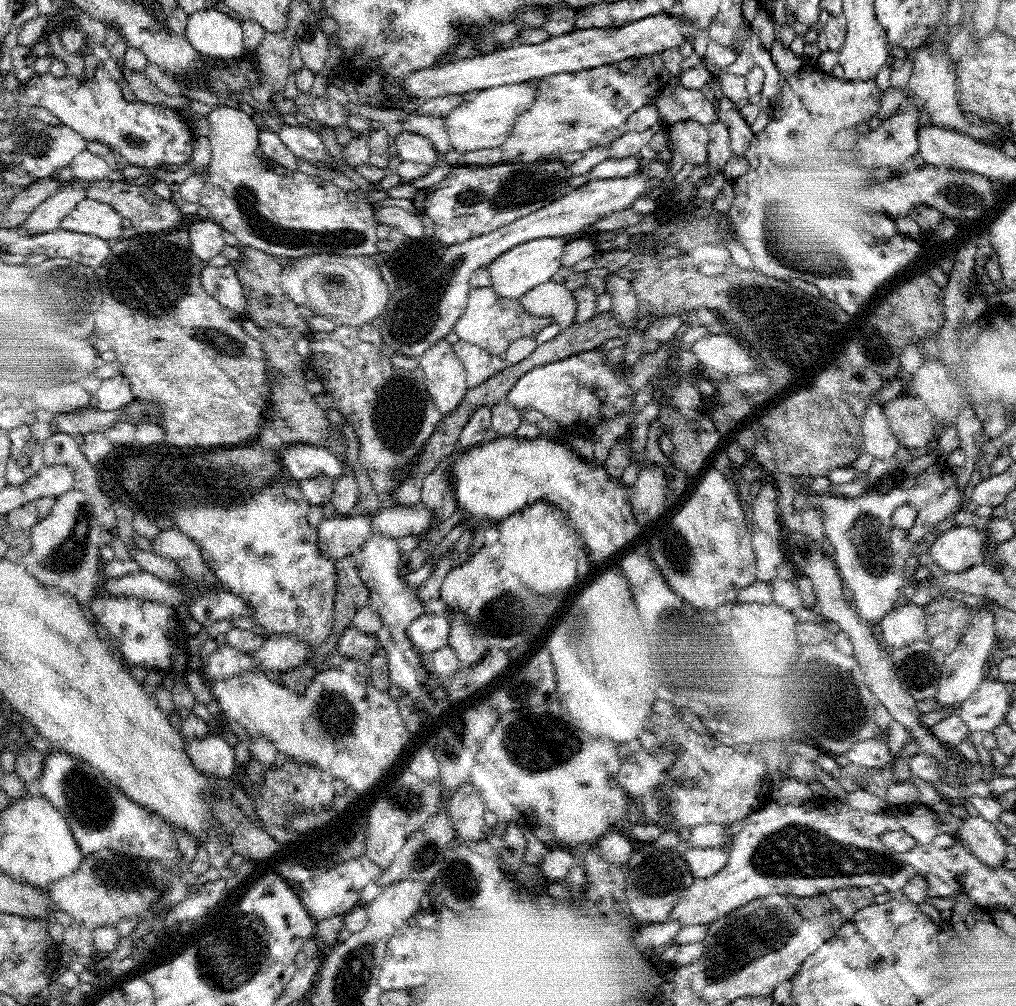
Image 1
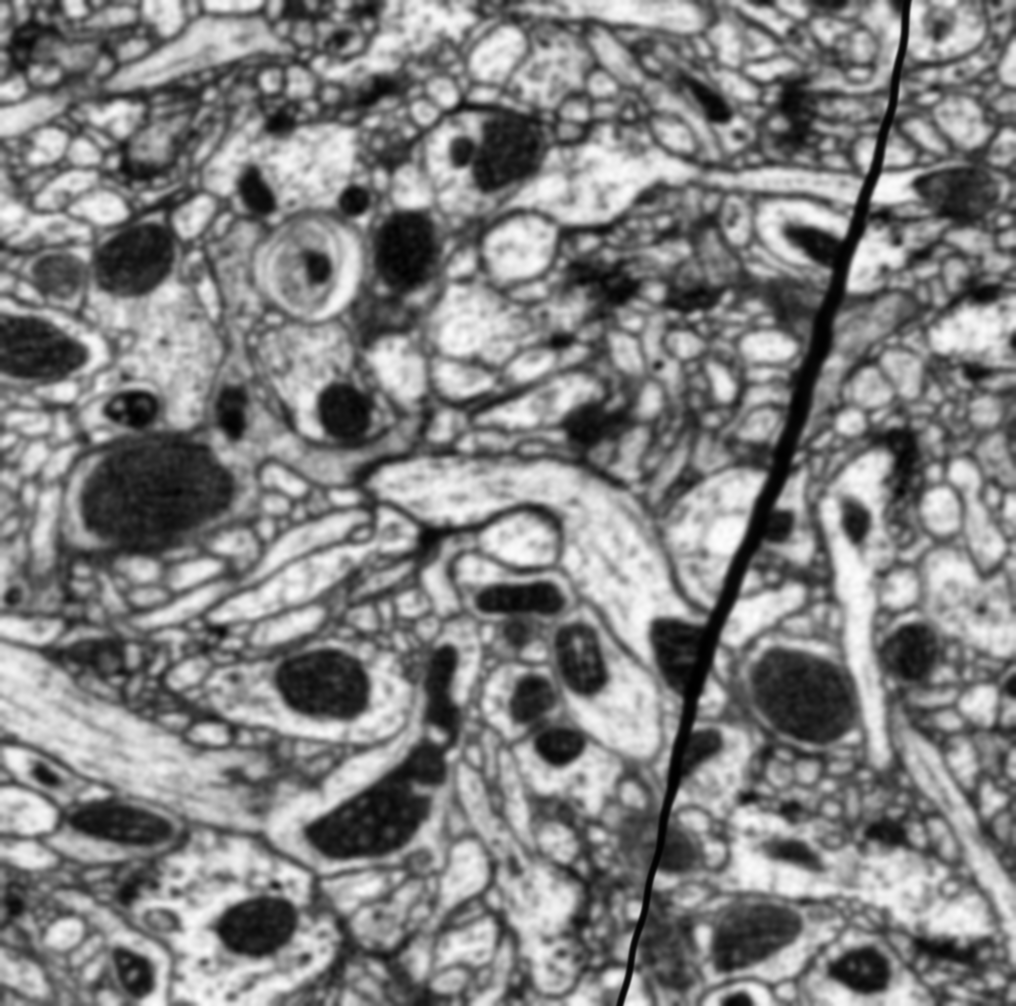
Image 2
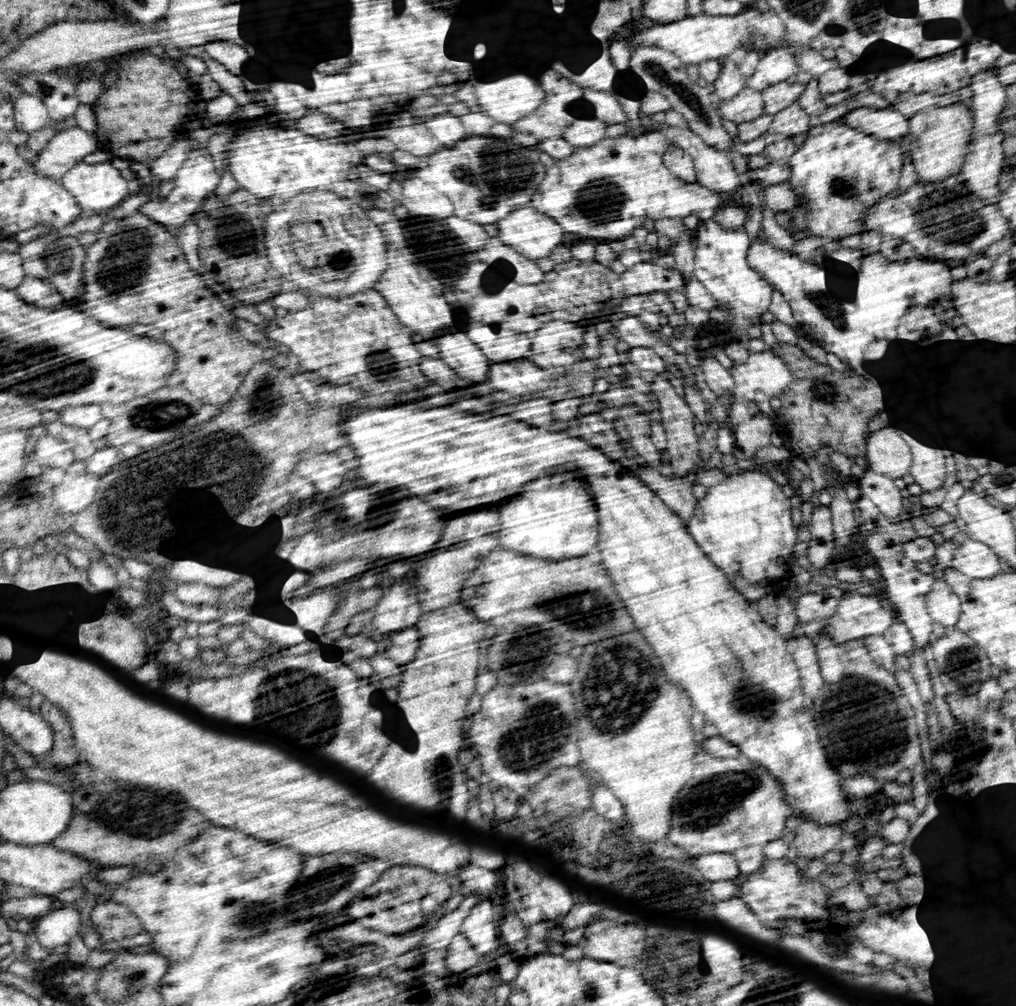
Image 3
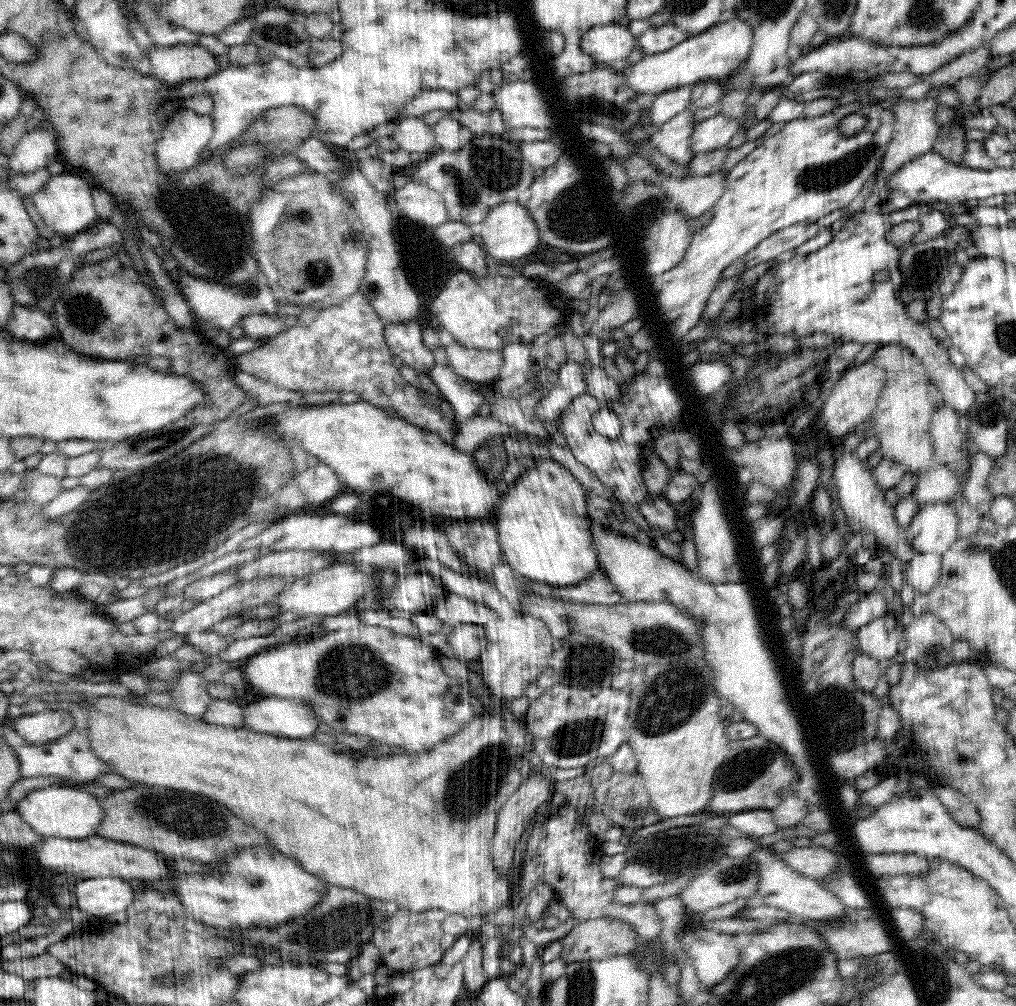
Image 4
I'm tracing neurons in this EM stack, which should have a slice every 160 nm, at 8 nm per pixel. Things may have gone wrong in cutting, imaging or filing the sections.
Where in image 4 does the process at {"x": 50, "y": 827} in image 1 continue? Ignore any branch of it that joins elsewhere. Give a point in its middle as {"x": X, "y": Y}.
{"x": 58, "y": 812}

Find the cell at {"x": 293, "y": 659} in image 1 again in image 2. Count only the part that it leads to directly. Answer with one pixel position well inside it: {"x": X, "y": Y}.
{"x": 284, "y": 628}

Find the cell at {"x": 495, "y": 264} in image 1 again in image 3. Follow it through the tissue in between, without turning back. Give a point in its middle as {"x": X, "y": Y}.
{"x": 530, "y": 232}

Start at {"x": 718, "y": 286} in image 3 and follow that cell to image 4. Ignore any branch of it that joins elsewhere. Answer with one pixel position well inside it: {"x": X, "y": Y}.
{"x": 787, "y": 180}

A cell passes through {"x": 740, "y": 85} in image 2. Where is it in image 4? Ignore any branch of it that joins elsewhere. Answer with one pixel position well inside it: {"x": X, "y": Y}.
{"x": 713, "y": 134}

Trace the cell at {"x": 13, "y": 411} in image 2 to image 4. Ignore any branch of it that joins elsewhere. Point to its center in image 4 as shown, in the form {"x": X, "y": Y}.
{"x": 43, "y": 490}

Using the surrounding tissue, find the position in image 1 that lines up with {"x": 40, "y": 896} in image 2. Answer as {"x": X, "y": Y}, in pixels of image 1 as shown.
{"x": 69, "y": 965}

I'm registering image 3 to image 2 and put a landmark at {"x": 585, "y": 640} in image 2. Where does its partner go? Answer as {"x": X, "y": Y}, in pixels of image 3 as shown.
{"x": 624, "y": 652}

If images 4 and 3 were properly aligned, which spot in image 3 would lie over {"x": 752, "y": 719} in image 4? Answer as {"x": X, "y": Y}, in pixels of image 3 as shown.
{"x": 715, "y": 732}

